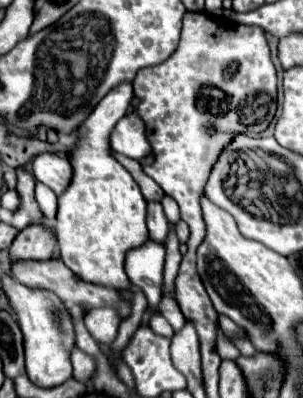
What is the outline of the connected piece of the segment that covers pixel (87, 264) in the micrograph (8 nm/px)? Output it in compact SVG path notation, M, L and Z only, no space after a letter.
M120 82L110 90L110 94L106 94L106 98L102 98L82 124L86 132L78 134L72 154L74 178L68 190L58 198L58 216L54 226L62 262L82 278L82 282L114 290L132 288L124 272L126 252L148 242L146 200L134 178L112 158L108 144L108 136L116 122L126 116L132 96L132 84Z

